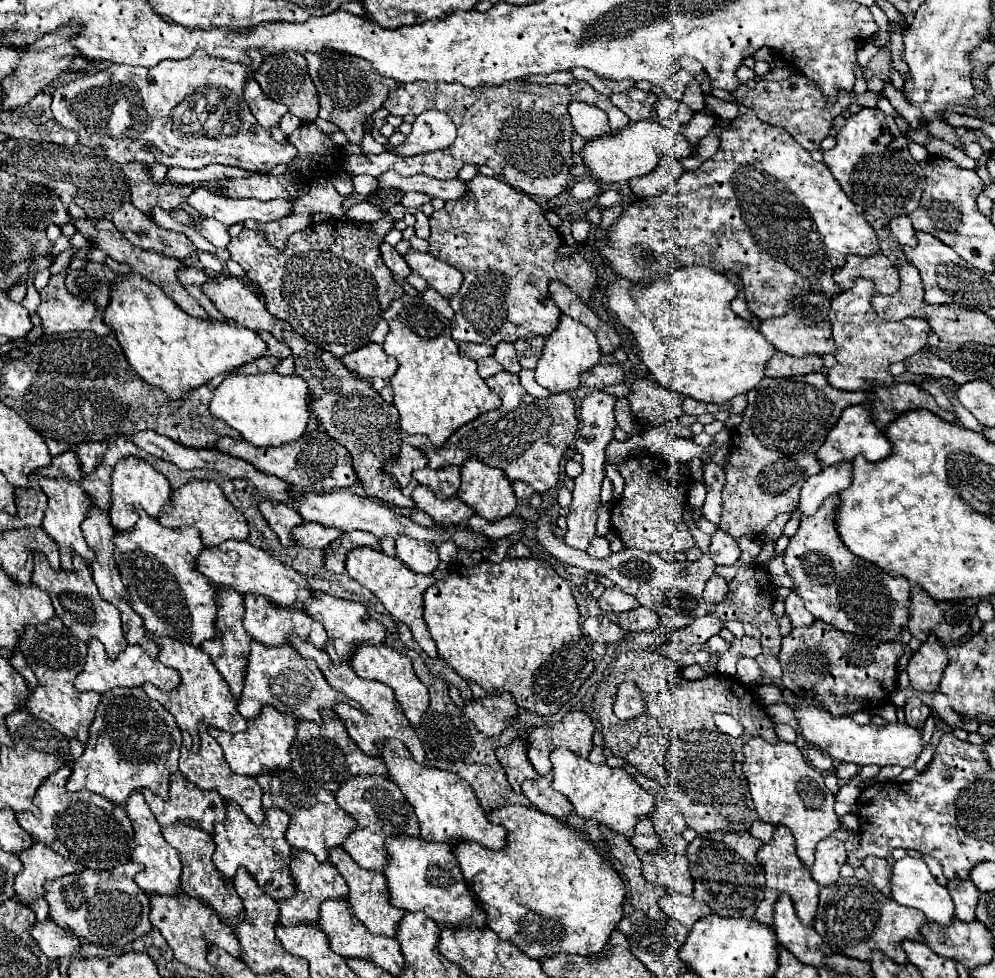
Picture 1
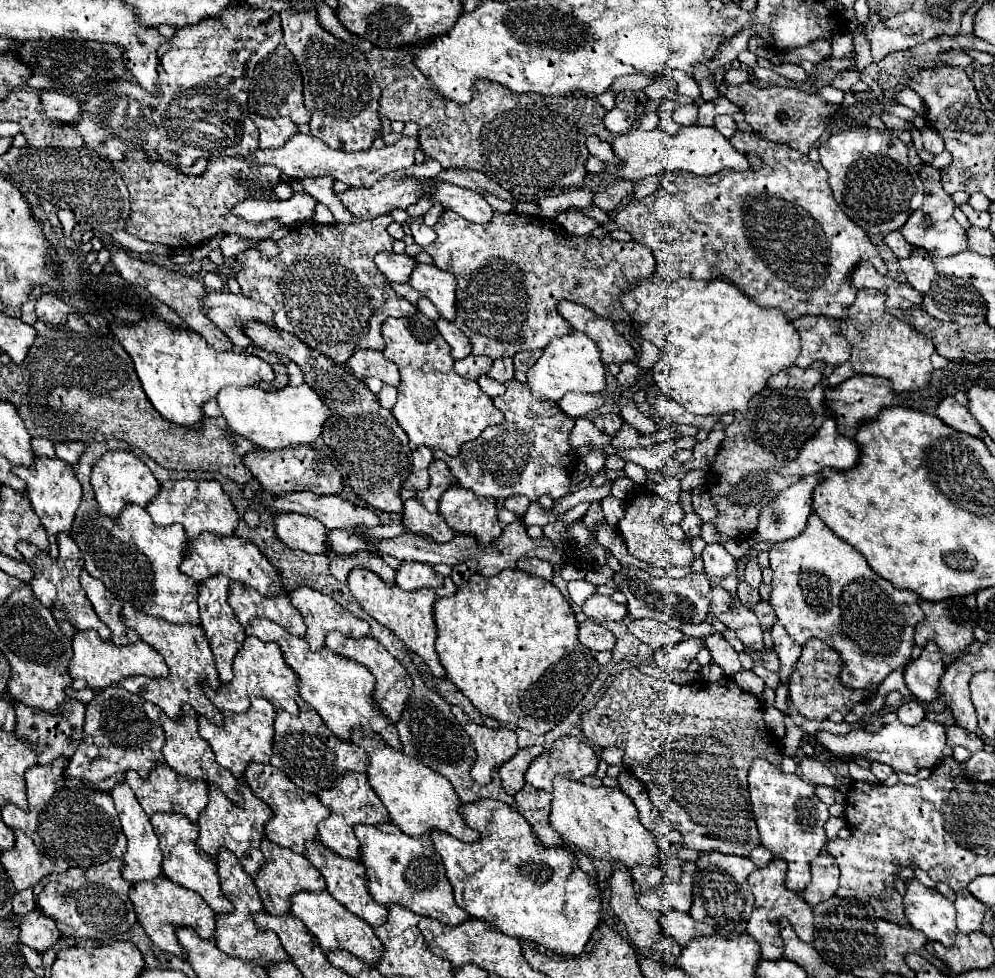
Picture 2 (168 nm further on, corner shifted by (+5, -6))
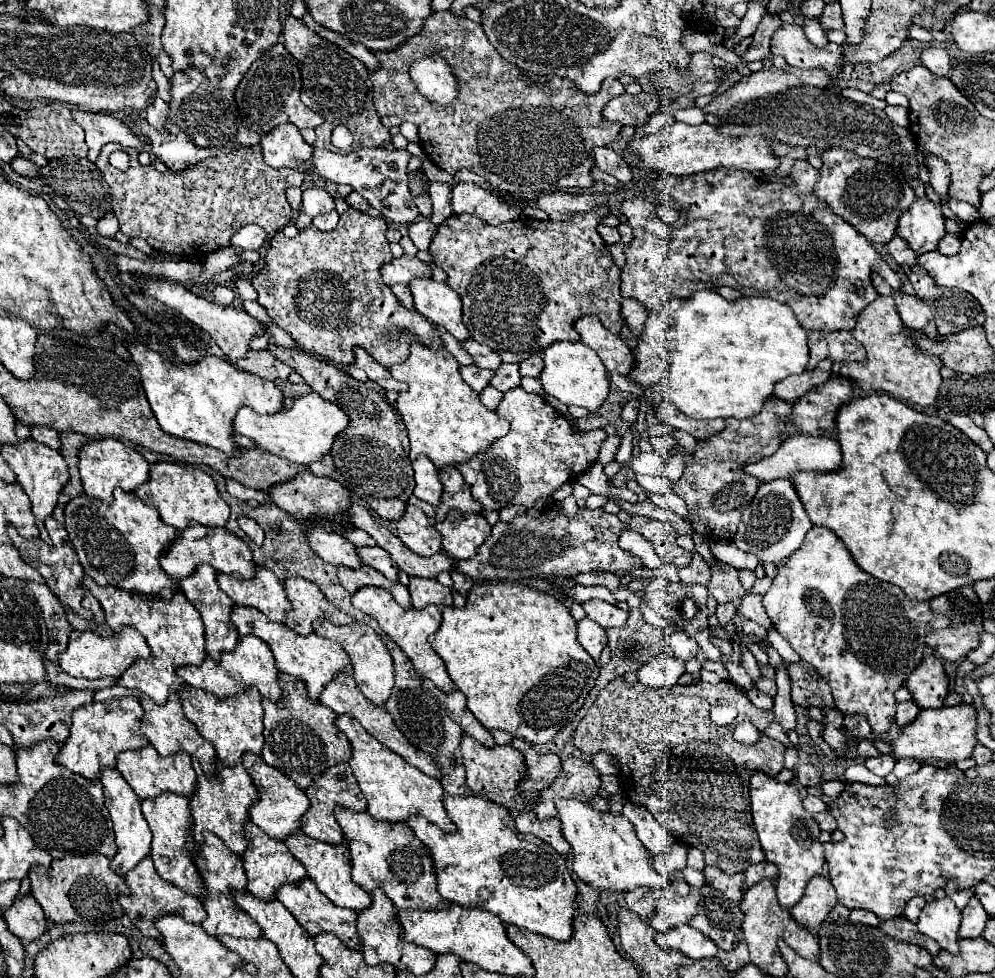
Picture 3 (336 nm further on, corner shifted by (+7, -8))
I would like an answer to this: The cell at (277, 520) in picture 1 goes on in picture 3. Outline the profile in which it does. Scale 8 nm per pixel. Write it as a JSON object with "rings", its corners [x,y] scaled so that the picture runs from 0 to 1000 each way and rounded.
{"rings":[[[315,538],[309,542],[307,548],[311,560],[315,560],[315,564],[331,577],[351,579],[351,581],[361,581],[365,577],[357,564],[357,558],[341,546],[333,546],[325,540]]]}

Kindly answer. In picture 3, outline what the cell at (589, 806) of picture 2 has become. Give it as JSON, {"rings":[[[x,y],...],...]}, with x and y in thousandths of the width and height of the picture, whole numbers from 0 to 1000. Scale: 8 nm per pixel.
{"rings":[[[564,816],[558,822],[560,836],[564,838],[564,849],[568,859],[576,869],[576,890],[578,894],[606,910],[638,910],[642,906],[652,908],[672,908],[670,900],[660,892],[654,881],[652,869],[640,857],[636,843],[628,834],[618,834],[614,830],[602,830],[588,820],[576,816]]]}

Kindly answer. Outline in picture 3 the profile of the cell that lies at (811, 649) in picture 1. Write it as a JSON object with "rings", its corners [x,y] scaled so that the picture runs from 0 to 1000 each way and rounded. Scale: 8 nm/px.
{"rings":[[[793,679],[793,691],[795,691],[795,716],[797,720],[803,720],[807,724],[839,724],[835,703],[831,695],[825,695],[815,679]]]}

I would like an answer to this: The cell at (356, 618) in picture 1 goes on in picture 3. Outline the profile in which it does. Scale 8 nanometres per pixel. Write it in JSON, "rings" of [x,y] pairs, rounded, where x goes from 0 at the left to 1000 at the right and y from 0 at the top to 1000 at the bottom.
{"rings":[[[288,591],[286,605],[292,616],[292,626],[288,628],[286,638],[303,650],[313,648],[315,634],[321,634],[321,632],[327,632],[333,638],[355,638],[355,632],[351,628],[339,624],[327,611],[321,599],[307,591]]]}

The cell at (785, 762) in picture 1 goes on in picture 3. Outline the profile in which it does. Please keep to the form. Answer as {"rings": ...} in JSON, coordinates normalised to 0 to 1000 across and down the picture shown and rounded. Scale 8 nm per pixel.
{"rings":[[[759,789],[755,793],[755,830],[759,849],[763,853],[763,861],[769,871],[769,879],[777,881],[783,888],[781,898],[781,918],[787,928],[797,928],[807,912],[811,902],[827,892],[829,875],[827,875],[827,863],[823,861],[823,843],[817,836],[815,830],[807,826],[805,812],[799,802],[785,802],[779,796]]]}

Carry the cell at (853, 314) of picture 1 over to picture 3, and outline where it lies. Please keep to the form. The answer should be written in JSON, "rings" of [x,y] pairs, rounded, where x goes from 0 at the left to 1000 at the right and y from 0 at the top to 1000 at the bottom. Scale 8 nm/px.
{"rings":[[[883,303],[873,311],[865,323],[861,323],[861,333],[855,337],[857,346],[867,352],[871,368],[867,370],[849,370],[843,378],[845,384],[863,393],[869,401],[887,401],[906,411],[934,415],[940,411],[940,405],[946,395],[946,368],[942,364],[928,362],[918,346],[908,342],[908,329],[899,317],[899,309],[893,303]]]}

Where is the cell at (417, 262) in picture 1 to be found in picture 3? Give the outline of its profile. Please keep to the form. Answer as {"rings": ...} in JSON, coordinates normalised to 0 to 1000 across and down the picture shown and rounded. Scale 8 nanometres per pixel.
{"rings":[[[413,286],[411,288],[417,317],[423,319],[435,331],[449,335],[459,348],[471,346],[469,335],[463,329],[463,305],[447,288],[433,286]]]}

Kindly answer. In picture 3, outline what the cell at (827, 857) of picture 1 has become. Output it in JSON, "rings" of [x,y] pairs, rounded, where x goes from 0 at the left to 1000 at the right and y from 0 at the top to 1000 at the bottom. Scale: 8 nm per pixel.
{"rings":[[[821,894],[813,900],[807,918],[795,928],[795,937],[807,947],[811,945],[813,949],[821,949],[839,924],[841,914],[837,912],[837,904],[833,904],[831,896]]]}

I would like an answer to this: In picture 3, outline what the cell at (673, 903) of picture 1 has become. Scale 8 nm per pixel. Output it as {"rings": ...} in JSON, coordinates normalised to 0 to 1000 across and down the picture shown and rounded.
{"rings":[[[684,945],[680,949],[674,949],[672,953],[662,953],[660,965],[664,965],[666,969],[672,969],[672,971],[682,971],[696,982],[715,980],[723,973],[723,969],[719,967],[717,961],[713,961],[709,955],[694,949],[692,945]]]}

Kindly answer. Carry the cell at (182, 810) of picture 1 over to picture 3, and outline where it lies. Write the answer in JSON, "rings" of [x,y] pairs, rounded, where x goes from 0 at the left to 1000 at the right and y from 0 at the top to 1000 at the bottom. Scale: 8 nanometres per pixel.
{"rings":[[[146,763],[142,767],[128,767],[118,773],[118,787],[126,796],[126,800],[134,806],[134,810],[140,814],[140,818],[158,816],[166,808],[192,818],[192,814],[196,814],[198,808],[198,791],[192,783],[192,773],[186,769],[164,775],[154,763]]]}

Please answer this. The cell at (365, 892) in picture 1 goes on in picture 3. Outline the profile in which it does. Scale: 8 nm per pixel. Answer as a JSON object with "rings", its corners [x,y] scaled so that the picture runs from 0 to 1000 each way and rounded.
{"rings":[[[298,851],[296,855],[288,857],[286,863],[292,869],[292,873],[307,885],[309,896],[319,904],[321,912],[325,912],[335,924],[351,928],[351,930],[357,930],[357,933],[365,933],[365,928],[371,928],[371,924],[375,922],[371,912],[367,912],[363,906],[359,906],[353,900],[353,879],[351,879],[349,863],[333,865],[333,863],[315,859],[315,857],[307,855],[305,851]]]}

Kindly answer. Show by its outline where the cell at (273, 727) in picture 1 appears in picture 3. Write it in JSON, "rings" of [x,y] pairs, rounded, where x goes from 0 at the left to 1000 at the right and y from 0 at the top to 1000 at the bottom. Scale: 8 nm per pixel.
{"rings":[[[188,703],[186,708],[182,708],[182,720],[186,732],[198,742],[200,751],[206,757],[212,757],[222,781],[226,783],[242,781],[246,769],[262,773],[266,757],[264,757],[264,722],[258,703],[250,703],[244,712],[238,710],[236,714],[226,714],[226,716],[204,706]]]}

